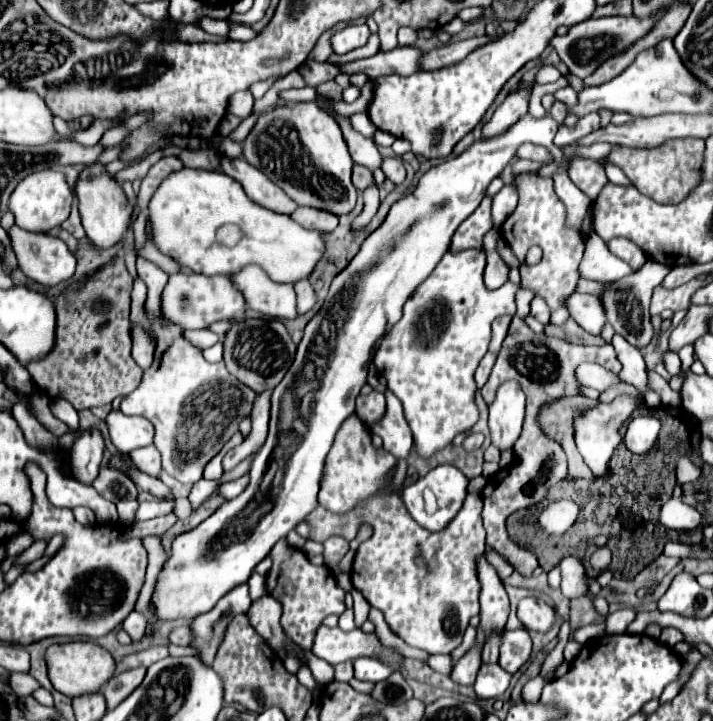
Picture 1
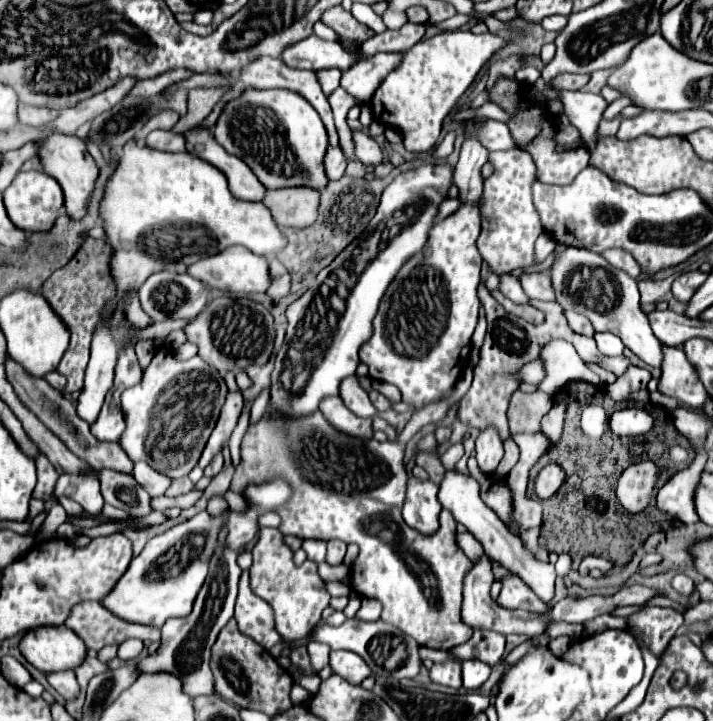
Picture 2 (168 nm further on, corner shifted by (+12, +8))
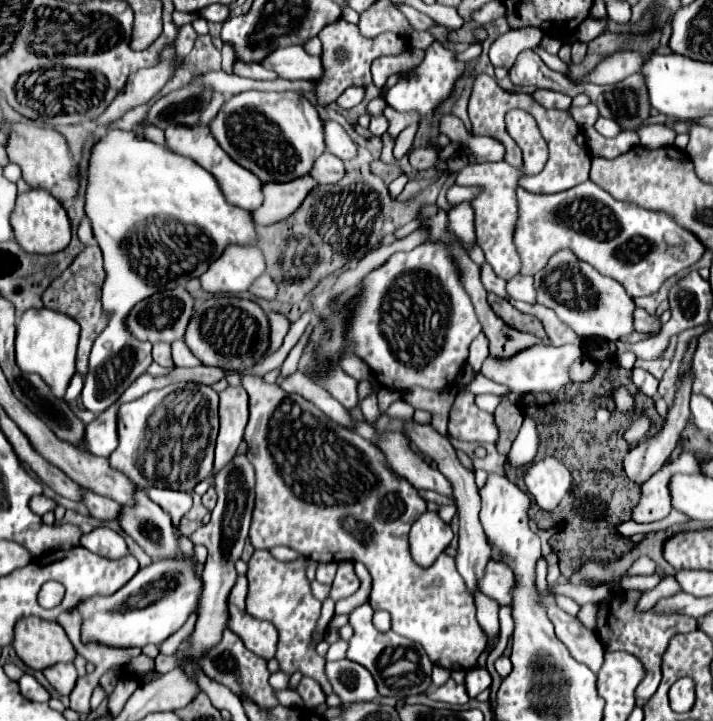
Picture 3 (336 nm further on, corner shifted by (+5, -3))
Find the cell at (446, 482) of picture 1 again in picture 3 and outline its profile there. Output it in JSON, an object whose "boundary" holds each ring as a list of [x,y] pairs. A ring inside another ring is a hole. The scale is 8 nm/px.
{"boundary":[[[425,512],[409,532],[409,550],[415,564],[429,568],[435,558],[449,546],[453,532],[435,512]]]}

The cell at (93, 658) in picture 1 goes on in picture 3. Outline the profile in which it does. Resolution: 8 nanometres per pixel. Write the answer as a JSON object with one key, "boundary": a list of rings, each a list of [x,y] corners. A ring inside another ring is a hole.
{"boundary":[[[27,616],[15,624],[15,642],[11,642],[17,656],[35,670],[45,670],[57,662],[71,662],[75,648],[57,622],[47,622],[37,616]]]}

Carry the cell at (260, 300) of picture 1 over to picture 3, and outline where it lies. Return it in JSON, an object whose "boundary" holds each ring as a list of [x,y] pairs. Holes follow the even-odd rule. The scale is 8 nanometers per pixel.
{"boundary":[[[231,244],[231,248],[225,248],[223,256],[211,262],[207,272],[201,276],[201,288],[211,294],[243,294],[263,272],[265,258],[257,246]]]}

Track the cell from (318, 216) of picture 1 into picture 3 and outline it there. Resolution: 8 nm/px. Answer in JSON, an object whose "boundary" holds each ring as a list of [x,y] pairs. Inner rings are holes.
{"boundary":[[[301,176],[291,182],[271,182],[263,184],[263,204],[259,210],[253,210],[255,224],[267,226],[287,218],[299,208],[303,198],[317,182],[311,176]]]}

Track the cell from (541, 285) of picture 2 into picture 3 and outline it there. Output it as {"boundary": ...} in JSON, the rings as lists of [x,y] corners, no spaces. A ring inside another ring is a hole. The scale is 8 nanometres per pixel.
{"boundary":[[[513,276],[511,280],[507,280],[507,296],[515,298],[515,300],[523,300],[523,302],[535,302],[535,288],[533,288],[533,278],[531,276]]]}

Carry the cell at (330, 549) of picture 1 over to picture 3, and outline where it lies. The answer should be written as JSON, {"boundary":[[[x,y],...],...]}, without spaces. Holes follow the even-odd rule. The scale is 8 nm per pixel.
{"boundary":[[[339,562],[337,576],[333,580],[329,596],[337,602],[341,598],[347,598],[347,596],[355,594],[357,590],[359,590],[359,578],[357,578],[357,574],[353,570],[353,562]]]}

